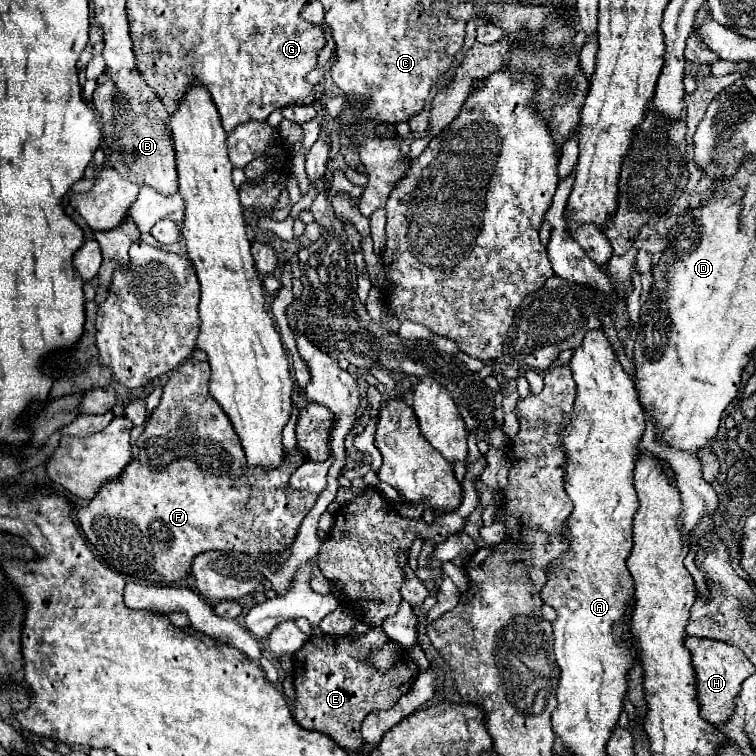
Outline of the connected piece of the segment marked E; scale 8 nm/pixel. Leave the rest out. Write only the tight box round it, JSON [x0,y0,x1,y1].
[294,628,416,750]

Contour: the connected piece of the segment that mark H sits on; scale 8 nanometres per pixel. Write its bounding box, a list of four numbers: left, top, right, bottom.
[686,636,752,724]

